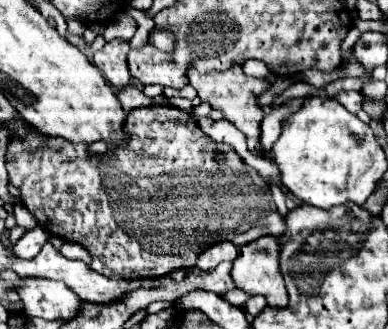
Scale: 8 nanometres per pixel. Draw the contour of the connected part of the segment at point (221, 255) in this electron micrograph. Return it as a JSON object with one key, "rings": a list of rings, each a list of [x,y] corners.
{"rings":[[[219,242],[211,248],[207,248],[199,258],[197,258],[197,266],[201,270],[213,270],[219,262],[233,262],[237,258],[237,246],[229,244],[229,242]]]}

